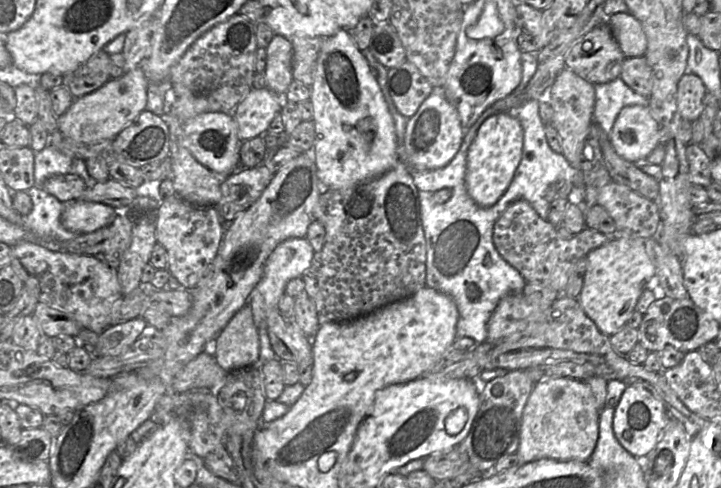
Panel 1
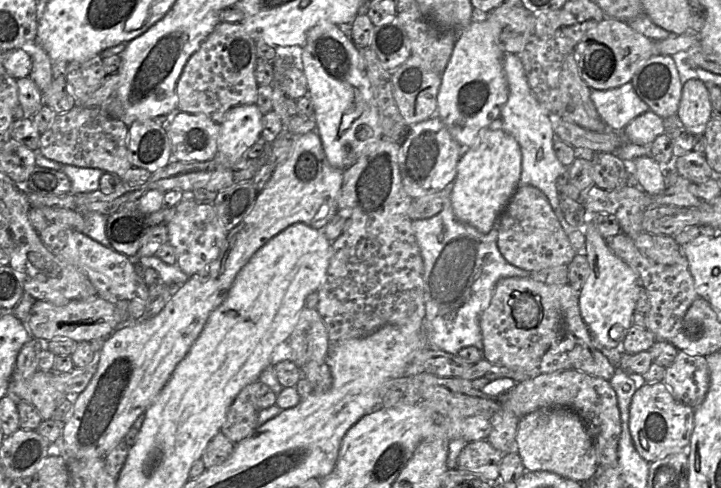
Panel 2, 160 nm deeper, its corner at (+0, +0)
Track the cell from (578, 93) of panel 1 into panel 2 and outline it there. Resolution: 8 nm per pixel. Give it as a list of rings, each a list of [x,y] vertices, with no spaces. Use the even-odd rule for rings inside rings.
[[[585,211],[586,243],[584,253],[589,263],[589,275],[579,292],[581,316],[595,345],[606,349],[622,348],[624,338],[632,326],[633,313],[640,291],[635,271],[610,250],[606,240],[597,230],[594,219],[601,213]]]

